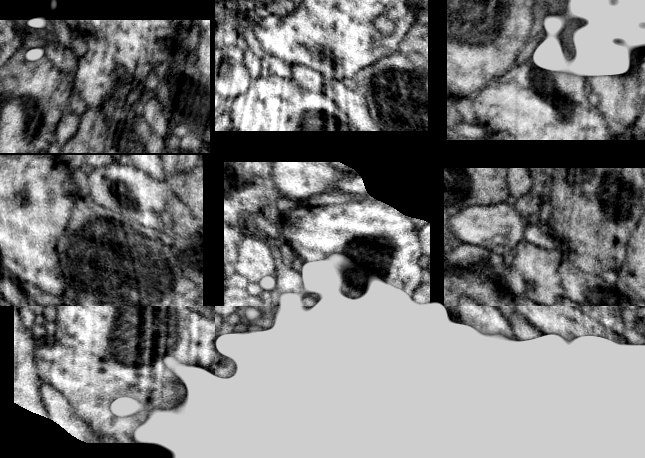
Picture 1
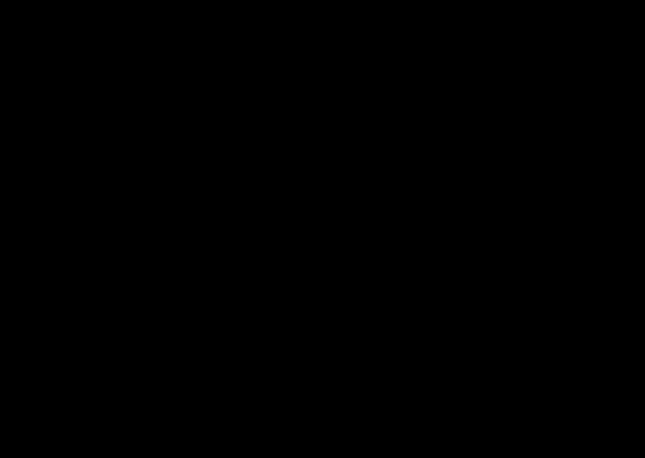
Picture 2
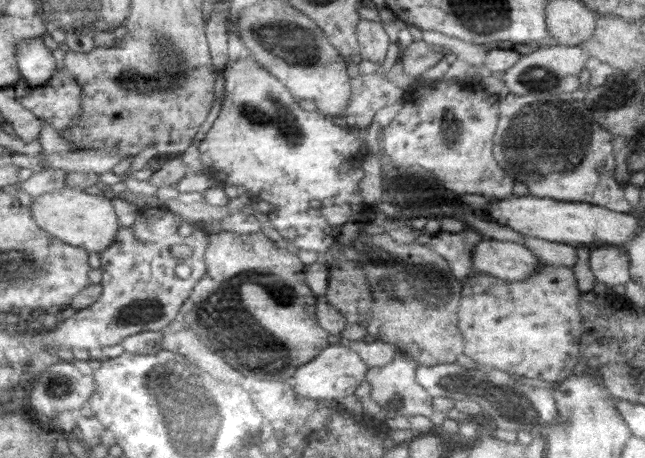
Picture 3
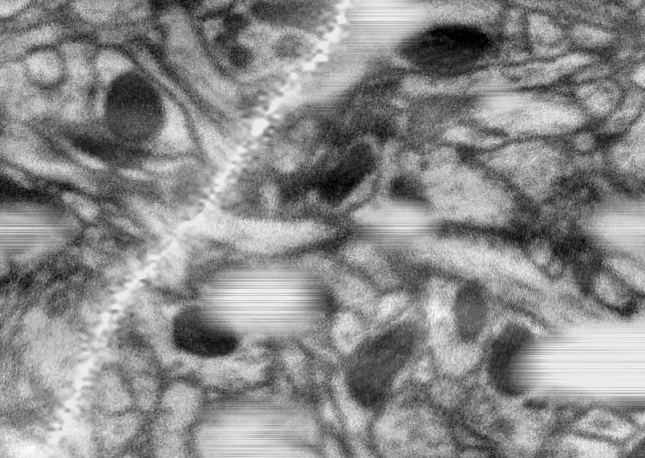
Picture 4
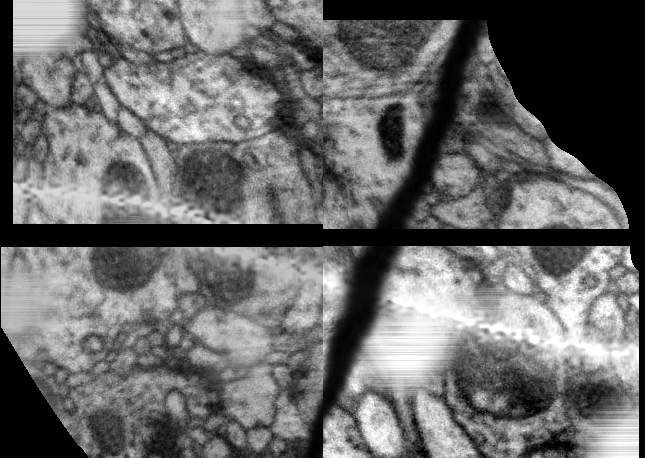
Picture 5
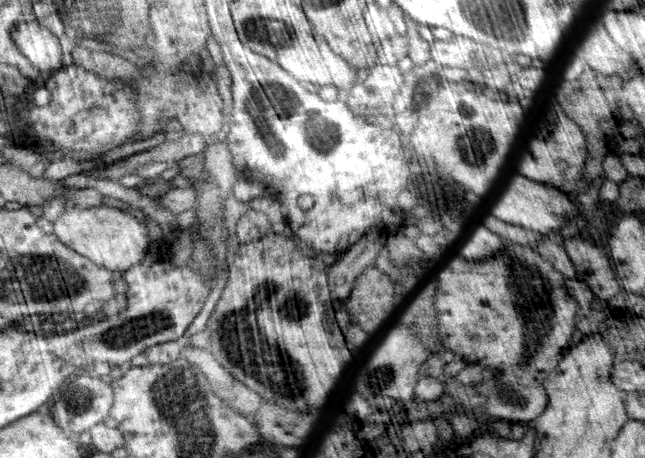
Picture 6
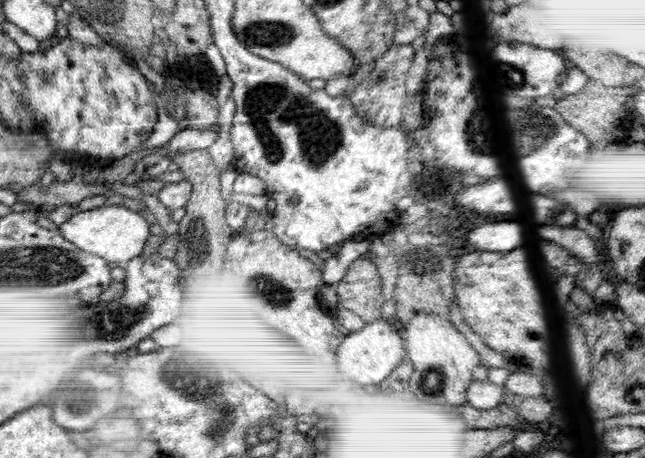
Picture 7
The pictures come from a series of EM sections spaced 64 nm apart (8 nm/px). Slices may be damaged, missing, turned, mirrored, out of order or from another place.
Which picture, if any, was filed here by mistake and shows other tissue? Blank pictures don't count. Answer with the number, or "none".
4

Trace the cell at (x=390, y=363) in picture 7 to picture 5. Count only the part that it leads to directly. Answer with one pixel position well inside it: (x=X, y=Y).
(x=245, y=345)

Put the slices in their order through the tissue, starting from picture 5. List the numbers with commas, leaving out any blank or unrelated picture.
5, 1, 3, 6, 7

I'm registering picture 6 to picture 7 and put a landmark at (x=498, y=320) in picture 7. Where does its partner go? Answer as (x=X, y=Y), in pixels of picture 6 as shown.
(x=465, y=325)

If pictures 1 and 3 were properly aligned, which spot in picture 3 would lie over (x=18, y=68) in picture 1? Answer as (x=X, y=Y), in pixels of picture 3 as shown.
(x=221, y=253)

